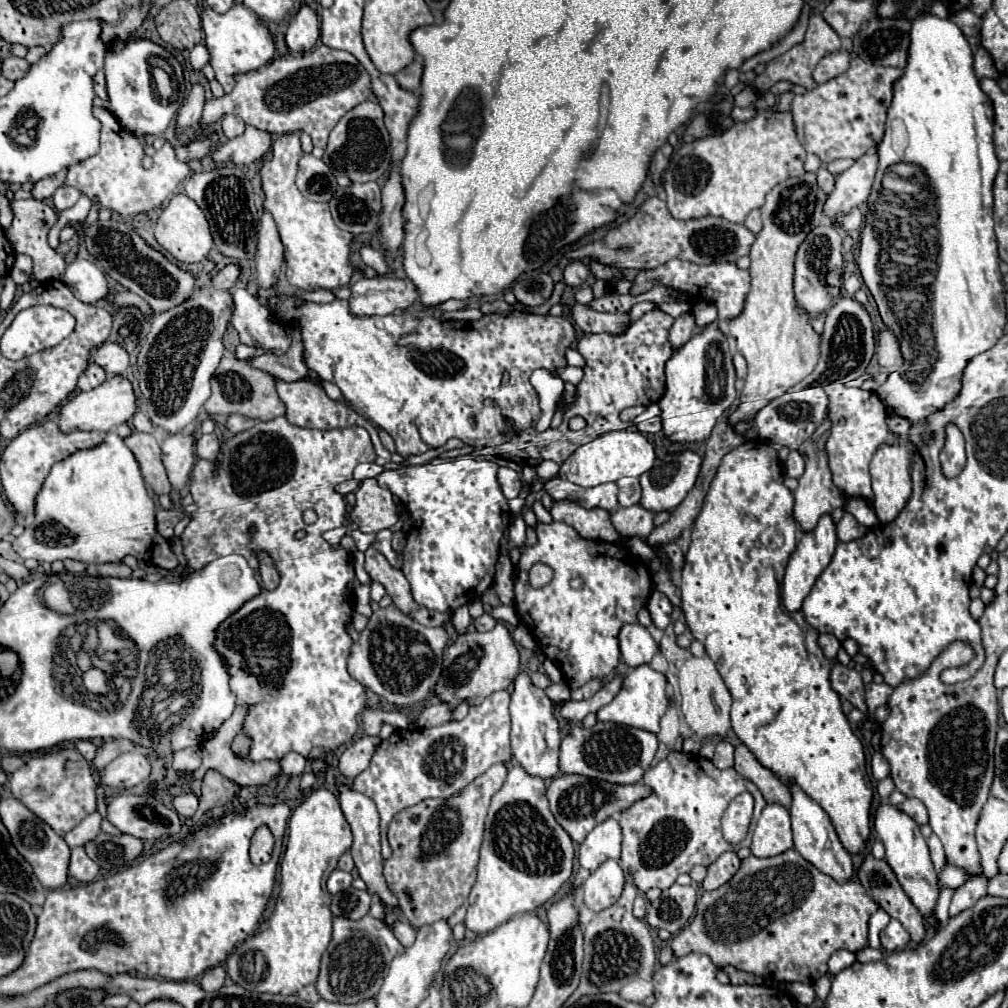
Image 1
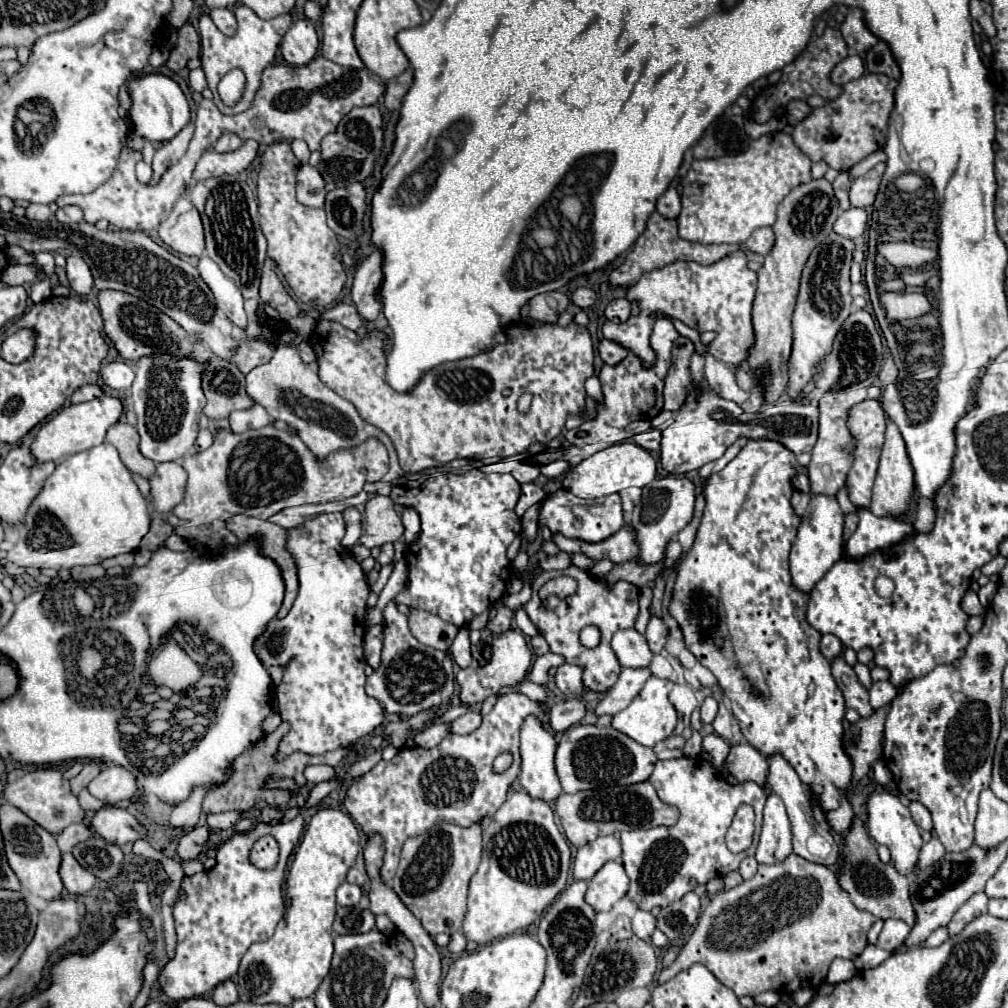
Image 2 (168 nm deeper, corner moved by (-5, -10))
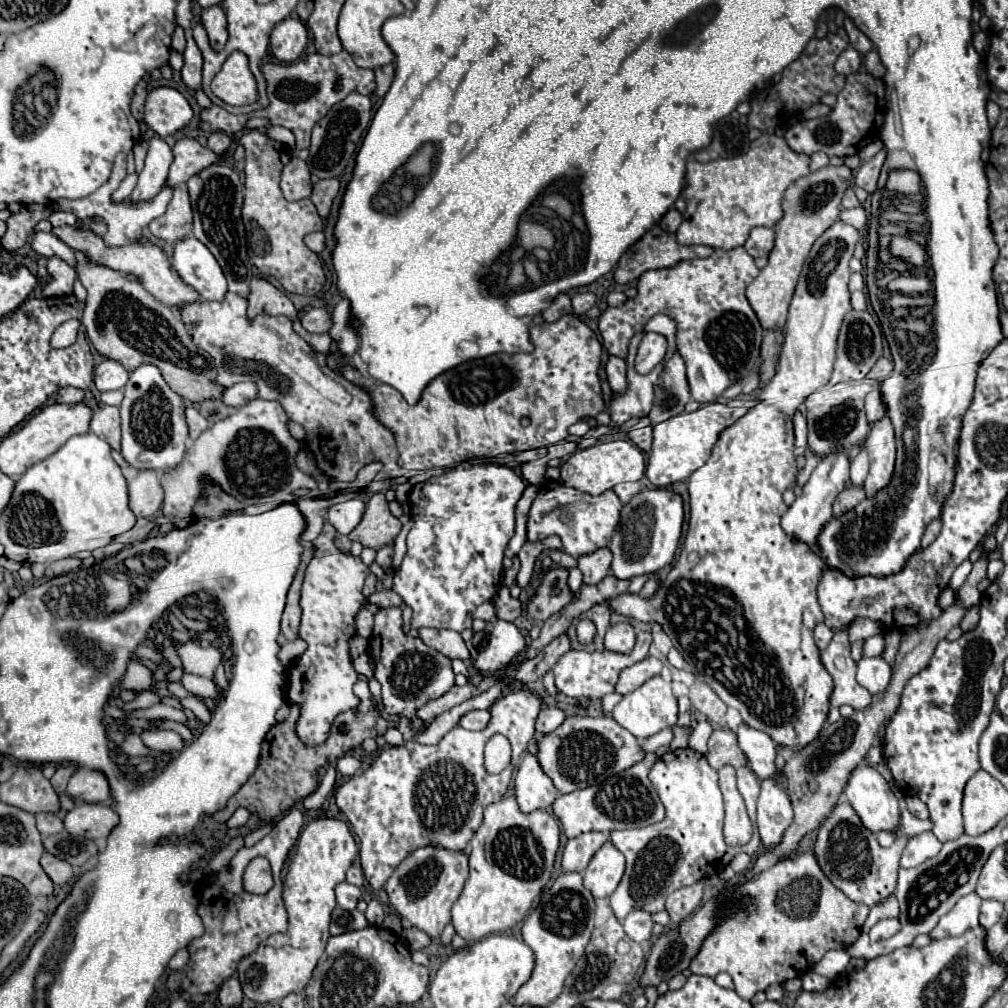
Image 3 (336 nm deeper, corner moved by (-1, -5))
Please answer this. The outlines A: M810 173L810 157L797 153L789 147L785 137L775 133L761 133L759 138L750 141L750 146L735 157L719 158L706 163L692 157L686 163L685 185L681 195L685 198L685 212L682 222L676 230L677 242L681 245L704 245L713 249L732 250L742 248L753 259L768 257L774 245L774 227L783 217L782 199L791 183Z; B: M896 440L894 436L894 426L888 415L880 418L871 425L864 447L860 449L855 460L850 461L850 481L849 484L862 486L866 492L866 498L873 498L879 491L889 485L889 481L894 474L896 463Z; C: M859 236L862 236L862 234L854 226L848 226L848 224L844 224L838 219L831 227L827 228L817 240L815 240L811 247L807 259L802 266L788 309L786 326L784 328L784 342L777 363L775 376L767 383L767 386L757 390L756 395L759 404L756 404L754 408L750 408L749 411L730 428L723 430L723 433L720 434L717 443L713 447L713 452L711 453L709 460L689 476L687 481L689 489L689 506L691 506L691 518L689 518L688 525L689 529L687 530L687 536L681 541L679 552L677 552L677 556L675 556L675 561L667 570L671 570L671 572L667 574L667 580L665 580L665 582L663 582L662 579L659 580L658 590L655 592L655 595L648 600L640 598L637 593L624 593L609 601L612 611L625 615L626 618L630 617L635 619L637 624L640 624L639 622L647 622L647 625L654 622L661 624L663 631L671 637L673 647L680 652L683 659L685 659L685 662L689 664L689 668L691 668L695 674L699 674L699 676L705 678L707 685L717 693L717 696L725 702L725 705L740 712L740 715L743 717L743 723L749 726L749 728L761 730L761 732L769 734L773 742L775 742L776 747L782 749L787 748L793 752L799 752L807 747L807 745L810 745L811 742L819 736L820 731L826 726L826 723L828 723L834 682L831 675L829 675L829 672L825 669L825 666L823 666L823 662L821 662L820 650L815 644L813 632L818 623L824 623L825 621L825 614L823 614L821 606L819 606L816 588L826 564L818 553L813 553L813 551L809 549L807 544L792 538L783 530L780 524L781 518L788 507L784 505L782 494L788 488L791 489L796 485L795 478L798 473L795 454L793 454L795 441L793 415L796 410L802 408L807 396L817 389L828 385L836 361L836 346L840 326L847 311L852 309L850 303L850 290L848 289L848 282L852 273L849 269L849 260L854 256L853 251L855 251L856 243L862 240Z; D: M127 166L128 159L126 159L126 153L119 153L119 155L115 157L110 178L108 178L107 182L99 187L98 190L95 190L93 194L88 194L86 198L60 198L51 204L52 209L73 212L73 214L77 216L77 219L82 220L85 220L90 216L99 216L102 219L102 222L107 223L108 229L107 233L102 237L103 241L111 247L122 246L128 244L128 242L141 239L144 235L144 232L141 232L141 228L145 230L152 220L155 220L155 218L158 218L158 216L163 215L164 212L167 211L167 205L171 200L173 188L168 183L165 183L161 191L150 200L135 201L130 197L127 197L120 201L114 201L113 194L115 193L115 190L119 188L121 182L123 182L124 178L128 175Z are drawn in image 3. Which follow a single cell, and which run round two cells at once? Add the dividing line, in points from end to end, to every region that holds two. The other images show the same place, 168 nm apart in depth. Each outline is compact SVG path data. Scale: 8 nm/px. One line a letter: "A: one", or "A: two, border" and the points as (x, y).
A: two, border (773, 228), (763, 225), (754, 226), (748, 232), (742, 247)
B: two, border (864, 446), (869, 458), (869, 465), (862, 485)
C: one
D: one

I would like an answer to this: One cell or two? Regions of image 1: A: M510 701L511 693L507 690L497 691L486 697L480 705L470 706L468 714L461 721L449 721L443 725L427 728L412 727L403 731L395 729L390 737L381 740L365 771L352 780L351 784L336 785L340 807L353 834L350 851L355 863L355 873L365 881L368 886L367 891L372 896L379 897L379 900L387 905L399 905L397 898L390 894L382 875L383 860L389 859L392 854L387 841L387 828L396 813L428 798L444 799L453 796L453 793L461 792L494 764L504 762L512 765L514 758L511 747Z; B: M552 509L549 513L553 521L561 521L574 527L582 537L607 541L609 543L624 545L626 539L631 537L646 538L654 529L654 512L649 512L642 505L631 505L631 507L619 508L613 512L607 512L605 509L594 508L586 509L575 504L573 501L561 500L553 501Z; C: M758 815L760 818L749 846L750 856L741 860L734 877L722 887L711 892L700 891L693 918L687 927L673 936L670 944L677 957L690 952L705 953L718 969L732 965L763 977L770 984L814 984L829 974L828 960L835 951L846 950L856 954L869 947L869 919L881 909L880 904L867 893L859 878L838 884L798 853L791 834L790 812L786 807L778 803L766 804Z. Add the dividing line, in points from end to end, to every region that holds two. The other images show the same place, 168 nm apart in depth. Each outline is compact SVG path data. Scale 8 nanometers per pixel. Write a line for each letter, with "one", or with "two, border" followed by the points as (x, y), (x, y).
A: two, border (351, 784), (355, 790), (364, 794), (373, 803), (378, 813), (380, 856), (383, 859)
B: two, border (611, 512), (610, 523), (625, 539)
C: two, border (794, 848), (788, 848), (779, 854), (767, 857), (751, 854)

